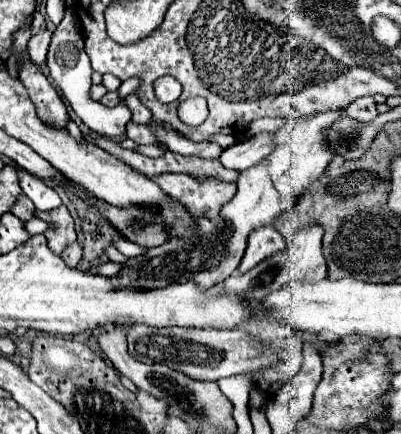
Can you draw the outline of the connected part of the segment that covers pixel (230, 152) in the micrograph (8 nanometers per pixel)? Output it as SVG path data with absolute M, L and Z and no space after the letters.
M260 133L260 135L254 135L242 143L236 143L232 147L228 147L222 155L220 155L220 163L226 167L226 169L238 169L238 171L244 171L252 165L256 165L260 159L264 159L272 149L274 145L270 145L272 139L268 133Z

